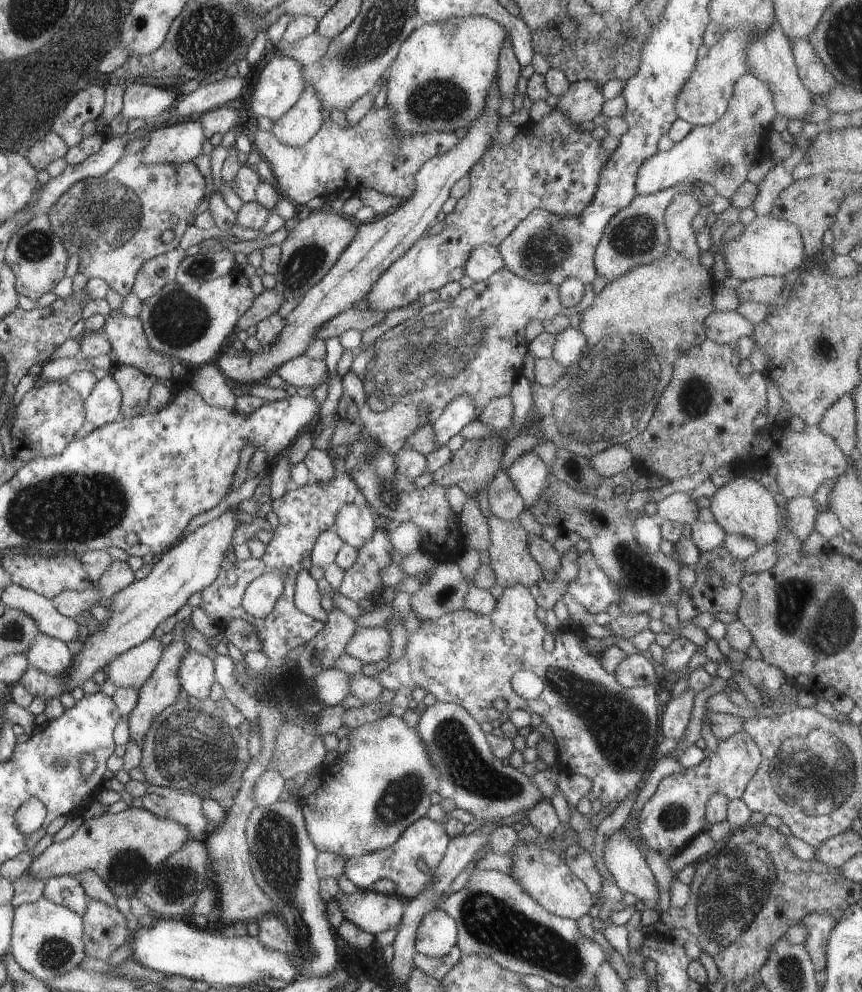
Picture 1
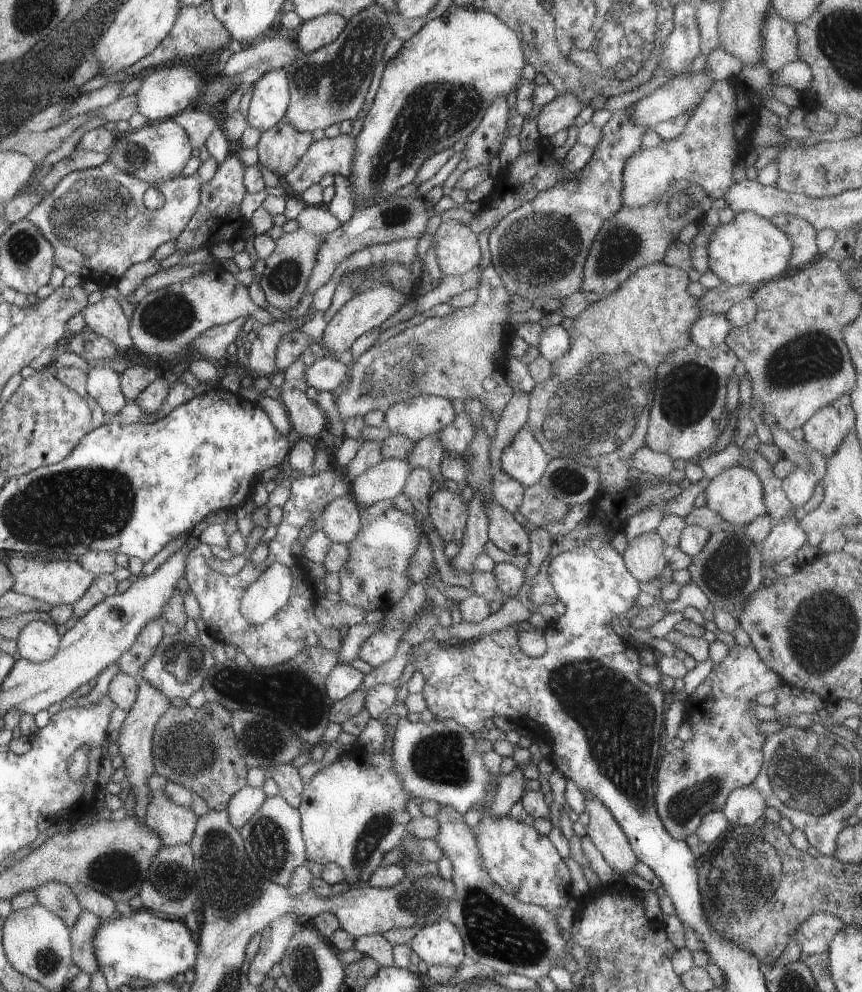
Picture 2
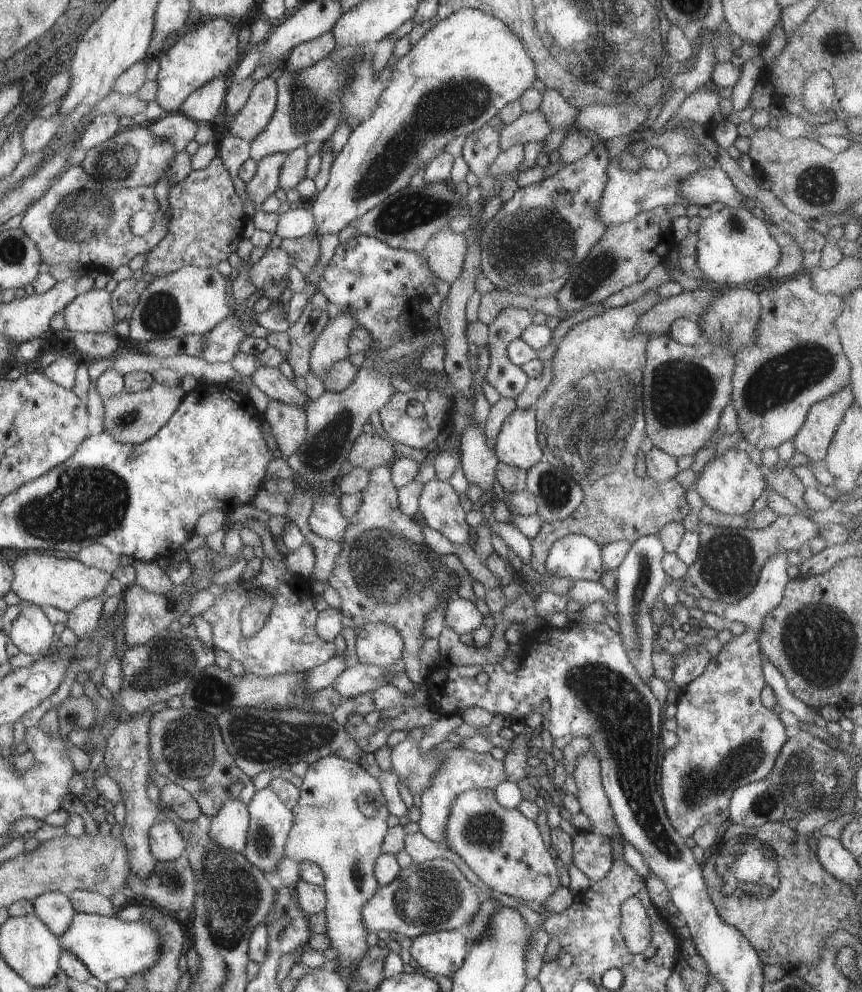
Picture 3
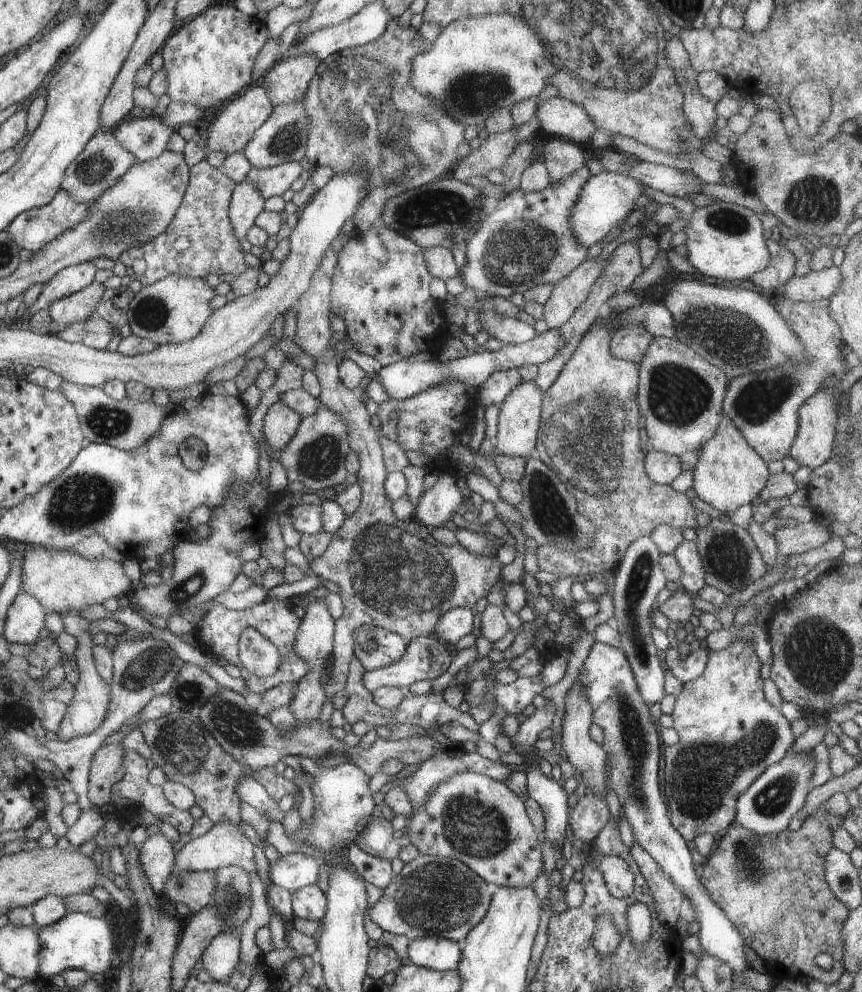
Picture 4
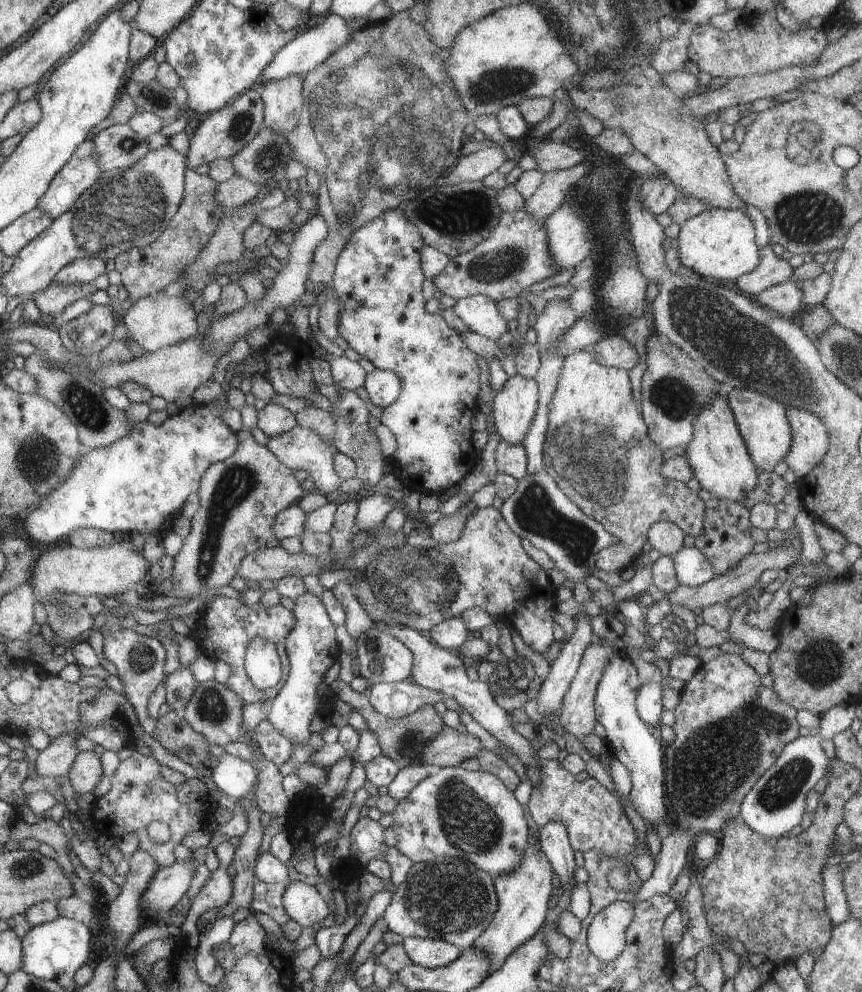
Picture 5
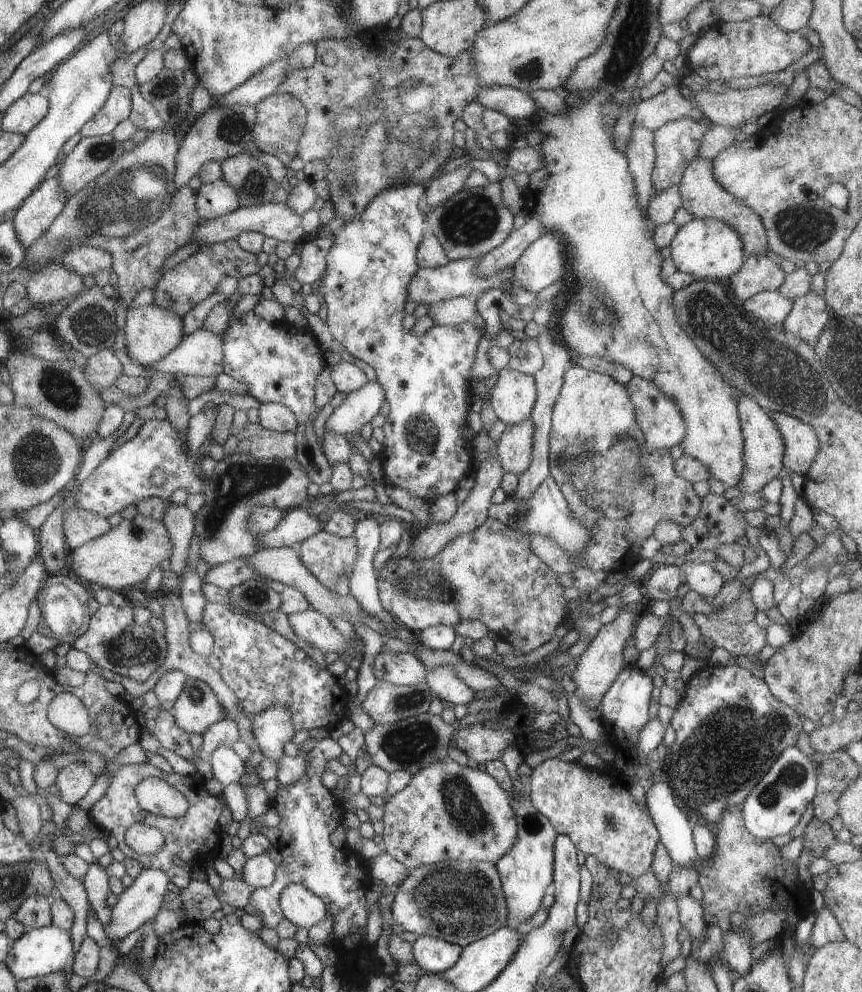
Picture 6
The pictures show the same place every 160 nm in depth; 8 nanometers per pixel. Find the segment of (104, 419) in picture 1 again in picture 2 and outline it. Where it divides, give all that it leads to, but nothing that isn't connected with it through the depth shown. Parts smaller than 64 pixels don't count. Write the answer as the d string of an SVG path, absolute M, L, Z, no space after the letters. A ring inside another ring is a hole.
M91 366L88 374L88 393L103 409L106 419L114 416L129 402L121 389L121 374L109 366Z

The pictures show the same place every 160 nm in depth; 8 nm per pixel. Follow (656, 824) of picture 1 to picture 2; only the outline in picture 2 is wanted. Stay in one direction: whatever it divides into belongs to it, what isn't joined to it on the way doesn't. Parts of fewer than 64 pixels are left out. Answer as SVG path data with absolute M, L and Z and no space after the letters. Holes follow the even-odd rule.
M734 645L728 648L723 661L713 665L704 682L685 700L686 722L693 738L684 741L681 749L670 747L660 759L655 772L655 795L657 813L666 830L675 838L684 841L700 826L702 817L712 811L722 811L728 795L740 787L752 785L763 765L763 744L766 734L759 729L762 722L756 717L756 694L773 690L777 692L784 682L779 674L770 670L752 645Z

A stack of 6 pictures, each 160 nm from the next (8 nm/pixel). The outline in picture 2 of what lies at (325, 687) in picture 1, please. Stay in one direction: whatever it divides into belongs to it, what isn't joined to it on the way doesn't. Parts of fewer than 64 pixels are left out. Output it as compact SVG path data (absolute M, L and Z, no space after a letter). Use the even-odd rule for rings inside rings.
M338 663L325 682L326 692L333 701L339 701L348 695L354 695L364 679L365 674L352 665Z

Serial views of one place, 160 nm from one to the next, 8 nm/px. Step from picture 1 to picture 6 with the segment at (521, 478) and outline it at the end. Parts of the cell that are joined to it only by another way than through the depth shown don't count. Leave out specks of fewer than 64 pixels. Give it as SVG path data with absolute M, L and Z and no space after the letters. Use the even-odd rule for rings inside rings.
M501 369L490 393L490 404L497 418L507 426L518 424L532 412L537 399L536 381L533 375Z

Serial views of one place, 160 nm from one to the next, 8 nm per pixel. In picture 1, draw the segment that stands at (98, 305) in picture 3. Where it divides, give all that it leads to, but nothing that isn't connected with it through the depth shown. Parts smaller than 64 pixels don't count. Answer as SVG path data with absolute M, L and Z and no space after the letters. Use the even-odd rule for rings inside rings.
M124 313L105 315L102 331L112 347L112 357L116 364L138 367L147 375L160 380L173 380L174 360L149 347L142 322L138 317Z

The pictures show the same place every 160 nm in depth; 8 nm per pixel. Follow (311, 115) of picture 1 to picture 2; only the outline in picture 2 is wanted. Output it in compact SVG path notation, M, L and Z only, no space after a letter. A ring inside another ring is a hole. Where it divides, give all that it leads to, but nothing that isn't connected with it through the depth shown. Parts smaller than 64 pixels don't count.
M282 119L277 125L271 126L268 130L262 132L255 148L259 152L260 164L282 178L296 166L299 158L306 154L311 144L311 134L298 132L290 123Z

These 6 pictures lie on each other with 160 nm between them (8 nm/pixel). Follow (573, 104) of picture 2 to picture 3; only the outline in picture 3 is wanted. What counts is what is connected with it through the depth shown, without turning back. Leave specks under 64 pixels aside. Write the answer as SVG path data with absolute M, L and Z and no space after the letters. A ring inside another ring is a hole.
M539 110L522 113L514 122L507 124L499 132L500 148L503 151L512 145L524 145L536 141L544 142L552 129Z

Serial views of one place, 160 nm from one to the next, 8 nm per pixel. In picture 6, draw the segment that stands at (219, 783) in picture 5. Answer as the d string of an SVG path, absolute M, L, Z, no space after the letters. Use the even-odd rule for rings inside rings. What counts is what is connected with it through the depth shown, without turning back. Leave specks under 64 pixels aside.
M221 744L207 758L209 763L209 774L221 782L225 787L235 782L242 783L244 777L245 762L232 749L232 747Z

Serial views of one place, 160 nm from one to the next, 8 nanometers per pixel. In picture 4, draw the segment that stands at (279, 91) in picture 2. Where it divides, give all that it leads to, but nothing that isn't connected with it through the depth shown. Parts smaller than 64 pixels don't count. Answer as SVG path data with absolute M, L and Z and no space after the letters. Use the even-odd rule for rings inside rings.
M260 84L251 85L243 92L238 94L232 102L226 106L225 110L208 128L208 138L206 141L206 152L222 153L228 155L242 152L248 146L253 134L269 120L273 113L273 103L269 98L269 93L264 86Z

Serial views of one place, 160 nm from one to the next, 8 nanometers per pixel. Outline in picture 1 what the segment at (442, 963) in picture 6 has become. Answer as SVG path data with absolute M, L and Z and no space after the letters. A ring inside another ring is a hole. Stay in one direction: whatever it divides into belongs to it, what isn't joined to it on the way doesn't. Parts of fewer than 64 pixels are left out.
M438 908L431 910L417 928L415 947L420 954L444 958L457 942L456 921Z

